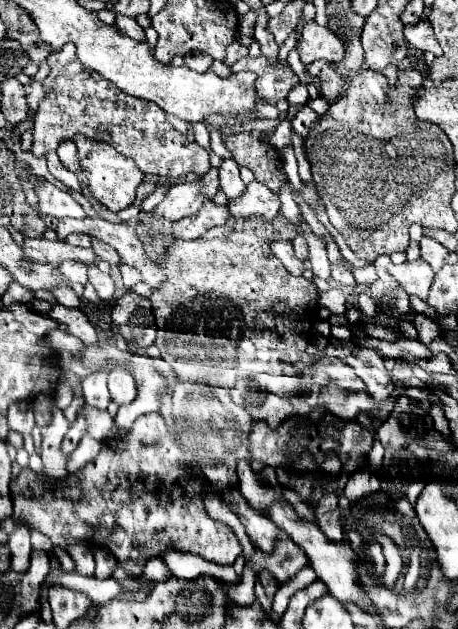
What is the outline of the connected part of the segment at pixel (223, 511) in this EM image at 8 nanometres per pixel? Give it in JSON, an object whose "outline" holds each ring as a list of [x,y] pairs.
{"outline":[[[208,494],[204,500],[204,507],[211,518],[227,523],[231,527],[242,545],[242,554],[244,558],[251,559],[255,546],[247,536],[244,526],[241,524],[238,517],[227,507],[221,497],[218,495]]]}

